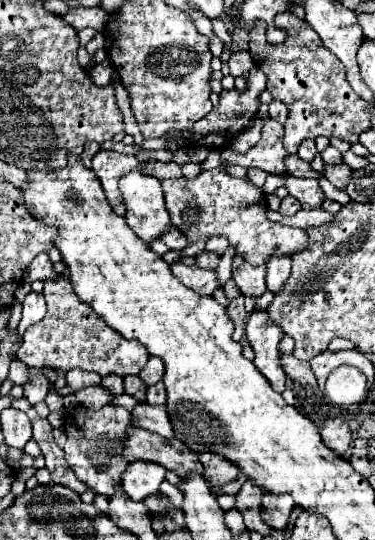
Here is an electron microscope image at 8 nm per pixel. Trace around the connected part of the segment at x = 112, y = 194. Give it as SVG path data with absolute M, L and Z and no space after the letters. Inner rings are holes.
M98 151L92 159L92 171L98 175L104 193L110 201L110 205L118 205L122 203L122 195L118 191L118 181L120 177L124 177L126 173L134 171L138 167L138 161L134 155L122 155L116 151Z

